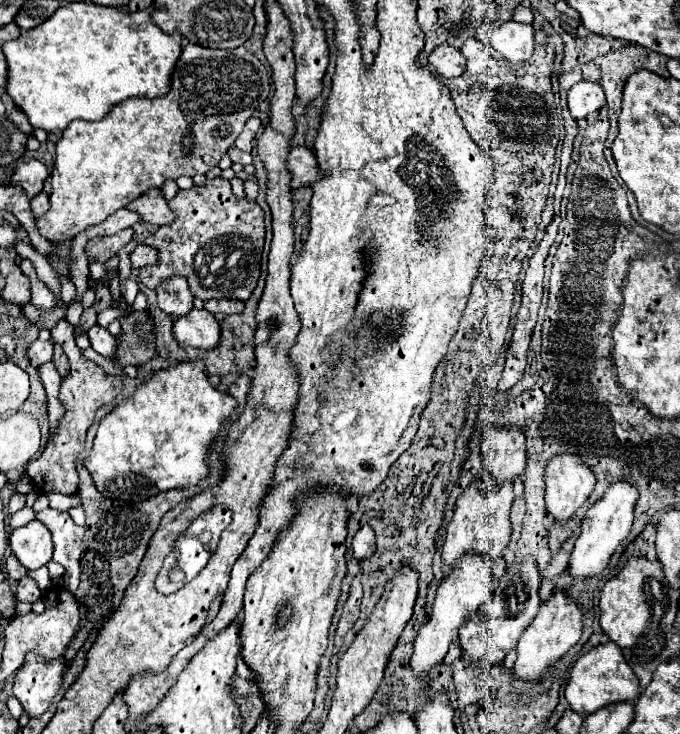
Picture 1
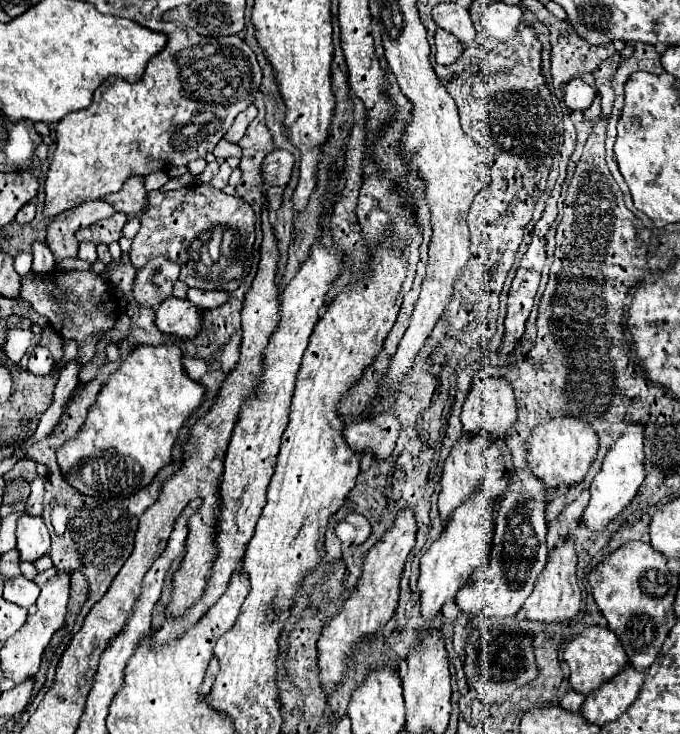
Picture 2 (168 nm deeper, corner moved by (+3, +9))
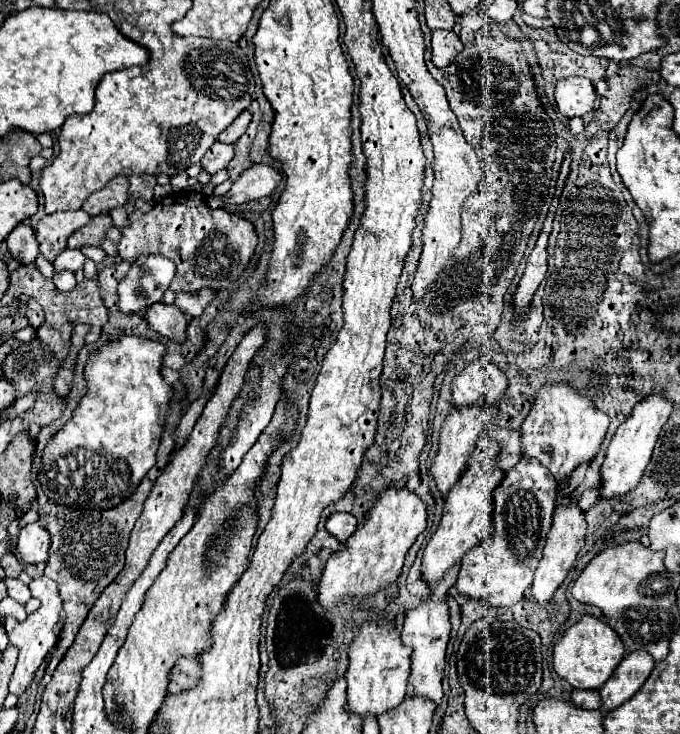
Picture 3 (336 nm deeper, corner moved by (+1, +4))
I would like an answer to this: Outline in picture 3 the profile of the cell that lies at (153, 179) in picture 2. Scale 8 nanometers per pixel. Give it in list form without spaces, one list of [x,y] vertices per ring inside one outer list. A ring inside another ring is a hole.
[[[131,176],[129,178],[129,196],[133,200],[141,198],[145,202],[153,202],[153,188],[155,188],[153,176]]]

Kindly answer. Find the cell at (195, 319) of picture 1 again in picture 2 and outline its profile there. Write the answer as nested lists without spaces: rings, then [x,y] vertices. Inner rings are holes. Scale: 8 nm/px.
[[[169,297],[157,309],[155,325],[163,333],[179,337],[195,337],[203,329],[203,311],[189,299]]]

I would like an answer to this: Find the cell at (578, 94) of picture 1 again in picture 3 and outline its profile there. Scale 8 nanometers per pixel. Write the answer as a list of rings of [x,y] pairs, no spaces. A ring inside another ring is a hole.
[[[583,76],[563,78],[555,86],[555,102],[557,110],[567,118],[585,116],[595,106],[595,88]]]

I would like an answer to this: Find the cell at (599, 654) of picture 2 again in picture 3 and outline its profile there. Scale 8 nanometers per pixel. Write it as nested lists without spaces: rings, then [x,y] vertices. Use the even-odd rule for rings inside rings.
[[[585,614],[577,624],[567,628],[553,646],[553,670],[559,678],[567,680],[577,690],[599,690],[623,660],[623,656],[625,646],[617,632],[599,618]]]

